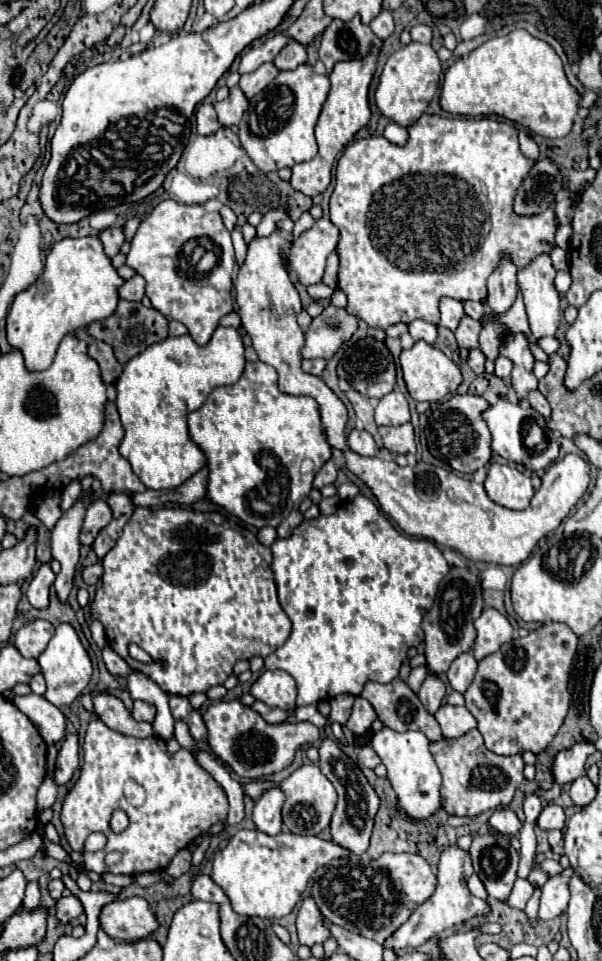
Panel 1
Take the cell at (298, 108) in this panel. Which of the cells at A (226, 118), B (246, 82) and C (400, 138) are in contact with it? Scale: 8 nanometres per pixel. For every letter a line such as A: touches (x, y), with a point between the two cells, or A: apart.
A: touches (244, 112)
B: touches (266, 86)
C: apart

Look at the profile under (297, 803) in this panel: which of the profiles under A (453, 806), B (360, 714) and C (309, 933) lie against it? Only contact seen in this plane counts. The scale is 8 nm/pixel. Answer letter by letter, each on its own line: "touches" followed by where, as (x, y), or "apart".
A: apart
B: apart
C: apart

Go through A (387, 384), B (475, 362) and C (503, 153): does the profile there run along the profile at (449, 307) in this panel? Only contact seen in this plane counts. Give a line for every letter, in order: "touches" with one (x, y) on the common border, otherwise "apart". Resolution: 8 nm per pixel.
A: apart
B: apart
C: touches (439, 303)

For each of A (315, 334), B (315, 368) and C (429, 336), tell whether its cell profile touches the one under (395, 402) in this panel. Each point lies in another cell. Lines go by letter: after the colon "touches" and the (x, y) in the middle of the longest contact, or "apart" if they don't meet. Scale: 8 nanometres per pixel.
A: apart
B: apart
C: apart

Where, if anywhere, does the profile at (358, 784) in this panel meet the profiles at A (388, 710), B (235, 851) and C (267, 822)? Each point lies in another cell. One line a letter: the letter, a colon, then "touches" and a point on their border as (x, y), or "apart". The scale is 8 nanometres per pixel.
A: apart
B: touches (342, 847)
C: apart

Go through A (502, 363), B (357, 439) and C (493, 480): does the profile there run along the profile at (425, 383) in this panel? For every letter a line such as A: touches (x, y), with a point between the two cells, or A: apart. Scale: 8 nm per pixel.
A: apart
B: apart
C: apart

